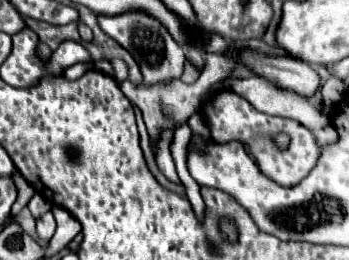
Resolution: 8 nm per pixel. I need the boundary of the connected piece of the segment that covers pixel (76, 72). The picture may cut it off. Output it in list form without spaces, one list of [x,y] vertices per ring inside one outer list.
[[[74,64],[74,66],[70,66],[70,68],[64,68],[64,72],[62,72],[62,76],[64,78],[68,78],[68,80],[78,80],[86,70],[90,70],[90,68],[94,68],[92,64]]]

